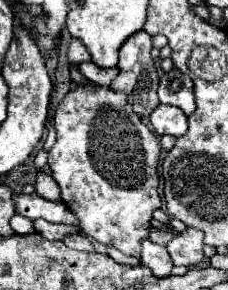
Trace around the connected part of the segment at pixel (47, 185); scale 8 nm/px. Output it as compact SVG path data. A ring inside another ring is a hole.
M44 171L36 173L36 193L42 195L44 199L50 201L60 201L60 189L54 183L54 179L50 179L50 175L46 175Z

